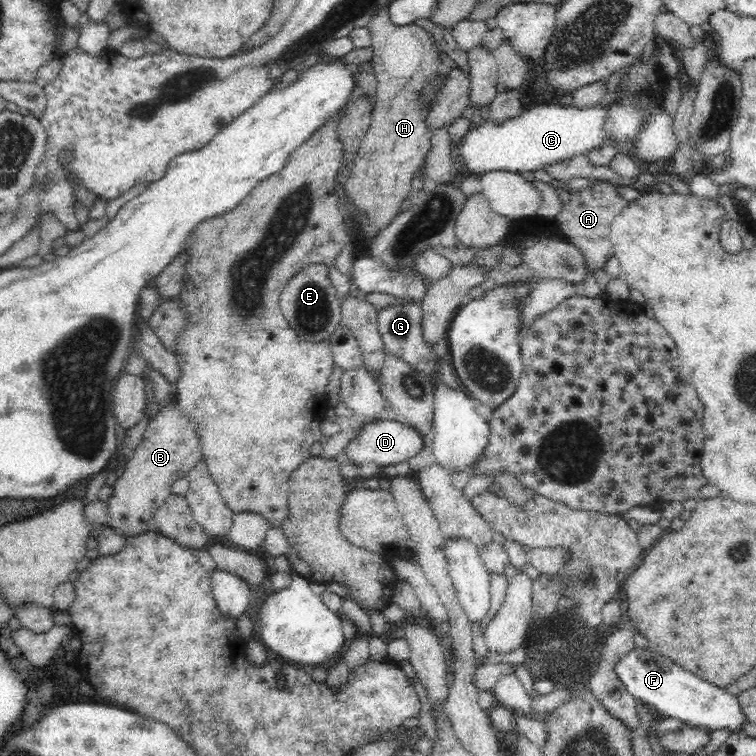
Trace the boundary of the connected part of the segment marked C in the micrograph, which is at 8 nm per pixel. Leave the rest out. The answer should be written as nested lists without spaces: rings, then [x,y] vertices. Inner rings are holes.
[[[555,103],[523,110],[506,122],[485,118],[478,126],[468,128],[459,142],[450,144],[452,168],[460,170],[460,177],[479,176],[497,170],[521,174],[545,170],[547,166],[563,163],[579,154],[588,154],[604,143],[613,143],[605,130],[608,109],[601,104],[580,109]]]

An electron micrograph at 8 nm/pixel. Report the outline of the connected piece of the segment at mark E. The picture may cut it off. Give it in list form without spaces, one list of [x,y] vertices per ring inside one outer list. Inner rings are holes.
[[[311,264],[295,274],[282,292],[279,306],[289,328],[307,343],[326,341],[341,326],[341,299],[328,277],[326,265]]]

